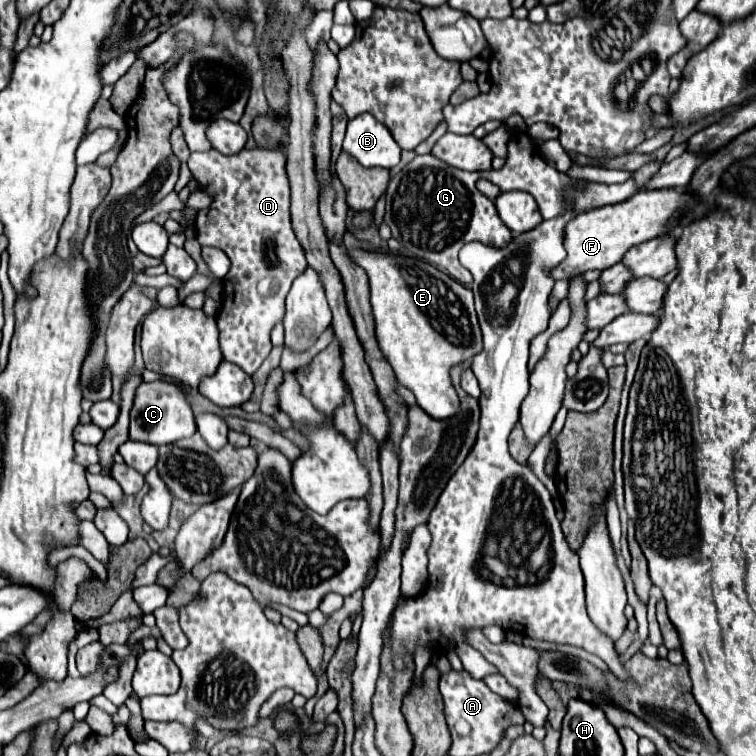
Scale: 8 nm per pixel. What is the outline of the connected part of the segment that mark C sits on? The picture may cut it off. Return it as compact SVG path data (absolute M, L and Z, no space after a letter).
M165 381L139 385L135 403L131 409L131 425L129 425L129 437L133 441L143 441L151 445L169 445L171 441L193 437L195 431L197 431L197 425L195 425L191 405L187 403L183 391L177 385L171 385Z

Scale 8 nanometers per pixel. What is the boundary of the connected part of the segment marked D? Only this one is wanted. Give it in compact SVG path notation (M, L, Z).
M209 149L203 153L191 153L189 169L195 181L201 185L201 191L211 195L211 207L207 215L201 211L195 219L197 239L201 245L221 249L231 259L231 269L223 279L221 311L216 318L221 351L227 361L253 375L271 353L269 333L277 323L283 321L285 297L291 289L291 283L307 267L303 247L299 245L289 219L289 181L285 173L285 155L281 151L267 149L243 149L237 155L223 155L215 149Z

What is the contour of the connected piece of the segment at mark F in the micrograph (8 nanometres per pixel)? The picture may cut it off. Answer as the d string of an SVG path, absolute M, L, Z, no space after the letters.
M641 189L627 201L575 215L565 225L563 245L565 245L567 257L561 261L557 269L551 269L551 279L555 281L573 279L585 271L591 271L591 269L603 271L619 263L625 251L629 251L631 247L647 239L655 239L659 233L663 233L669 217L675 211L679 211L683 203L687 203L687 195L679 189L657 189L657 191Z

